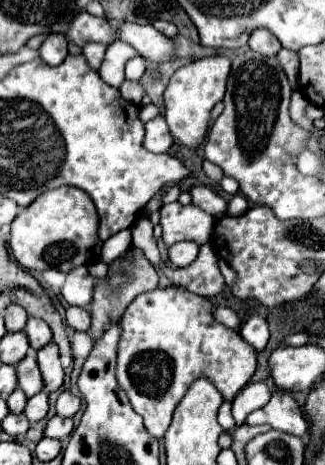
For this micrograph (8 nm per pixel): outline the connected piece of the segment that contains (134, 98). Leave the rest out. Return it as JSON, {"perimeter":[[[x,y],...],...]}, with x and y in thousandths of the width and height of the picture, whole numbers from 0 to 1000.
{"perimeter":[[[385,170],[366,187],[366,200],[385,217],[403,217],[415,226],[428,226],[434,209],[440,209],[440,183],[428,174],[403,174],[403,170]]]}

